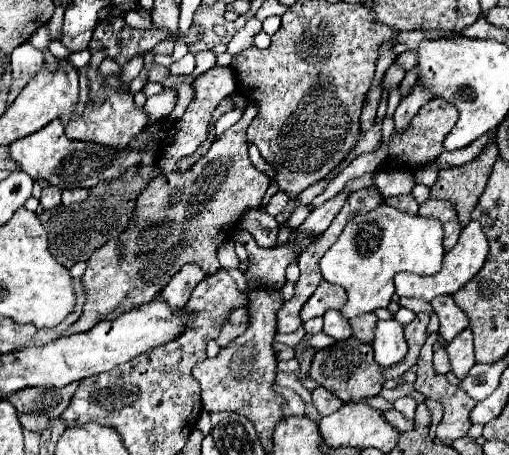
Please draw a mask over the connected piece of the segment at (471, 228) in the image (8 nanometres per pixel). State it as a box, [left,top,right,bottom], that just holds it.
[394,221,488,301]

